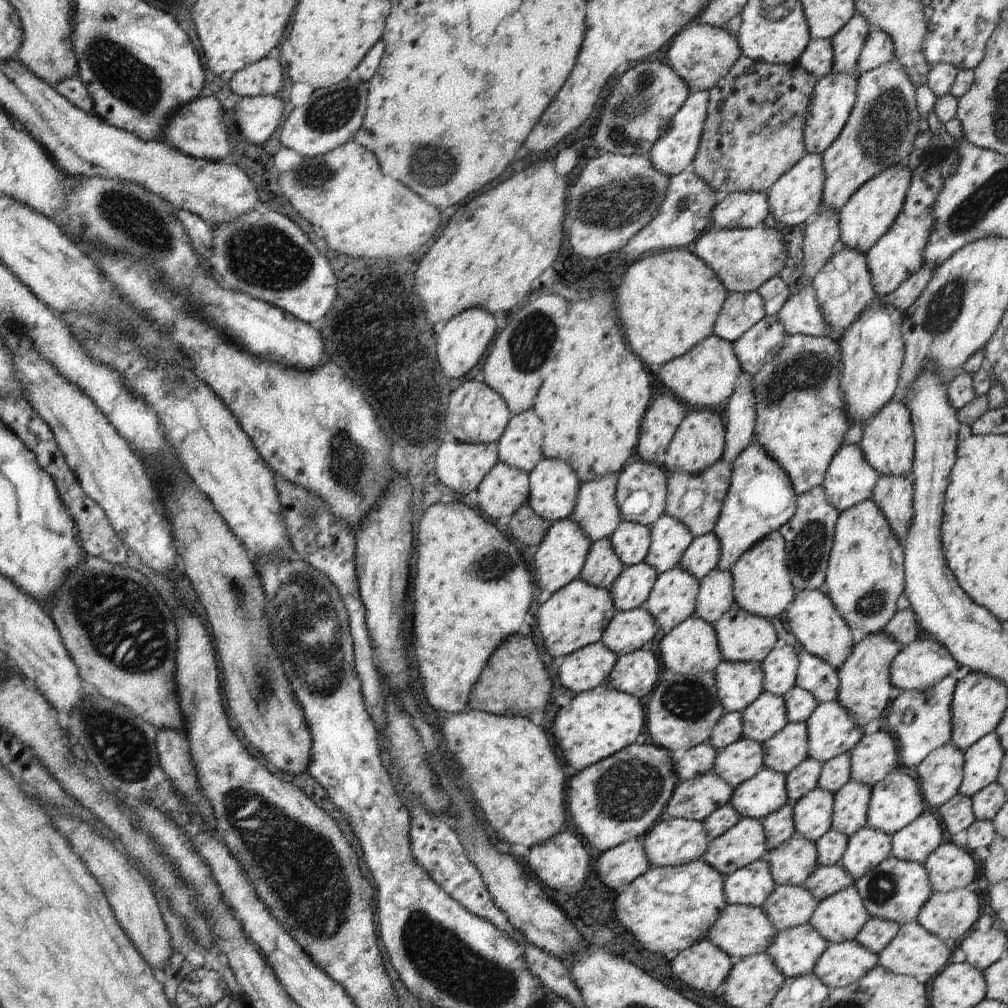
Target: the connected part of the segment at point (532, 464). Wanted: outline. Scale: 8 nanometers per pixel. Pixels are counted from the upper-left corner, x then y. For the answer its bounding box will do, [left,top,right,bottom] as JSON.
[497,408,544,474]

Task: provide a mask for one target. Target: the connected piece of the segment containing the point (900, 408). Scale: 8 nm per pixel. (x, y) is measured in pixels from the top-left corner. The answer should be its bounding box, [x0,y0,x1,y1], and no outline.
[859,398,915,476]

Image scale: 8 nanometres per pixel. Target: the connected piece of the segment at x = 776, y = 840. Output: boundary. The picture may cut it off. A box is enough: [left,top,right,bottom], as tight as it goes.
[762,805,796,851]

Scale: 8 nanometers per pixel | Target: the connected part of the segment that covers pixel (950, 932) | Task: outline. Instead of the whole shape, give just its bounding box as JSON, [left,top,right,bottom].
[915,889,982,944]

